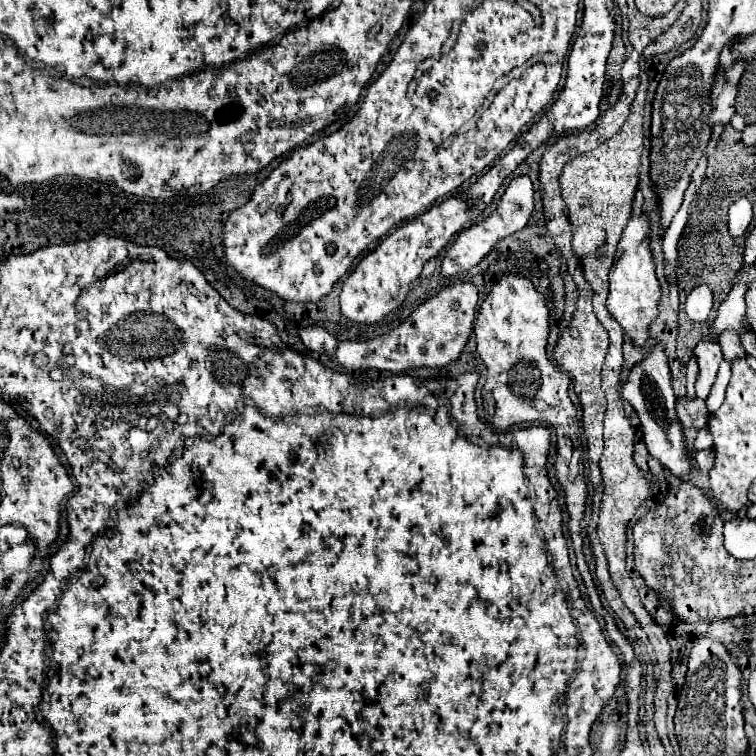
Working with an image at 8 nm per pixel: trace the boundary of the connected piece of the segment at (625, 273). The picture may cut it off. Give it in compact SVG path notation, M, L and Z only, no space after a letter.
M647 213L631 215L627 221L627 227L623 229L617 253L615 253L615 263L613 271L609 271L609 299L607 299L607 309L609 313L619 321L625 333L633 339L637 347L641 347L647 341L647 329L649 323L657 315L657 303L661 297L659 281L655 277L655 261L653 261L653 251L649 247L651 223Z

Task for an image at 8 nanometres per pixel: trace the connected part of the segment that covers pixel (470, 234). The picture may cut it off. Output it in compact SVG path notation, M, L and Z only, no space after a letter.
M521 175L521 177L517 177L517 179L513 179L509 183L509 187L505 189L501 201L499 201L499 205L495 209L495 213L489 219L485 219L479 225L473 225L473 227L459 233L457 243L453 243L453 247L443 257L441 275L451 277L455 273L469 271L471 267L475 267L493 249L493 245L499 239L505 239L505 237L513 235L513 233L521 231L527 225L531 213L533 213L533 185L531 185L531 179L527 175Z

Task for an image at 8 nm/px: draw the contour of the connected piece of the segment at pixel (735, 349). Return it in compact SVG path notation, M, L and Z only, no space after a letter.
M725 331L725 333L719 337L719 345L721 345L721 351L723 351L725 361L729 361L729 363L747 355L745 349L741 347L739 335L737 335L735 331Z

